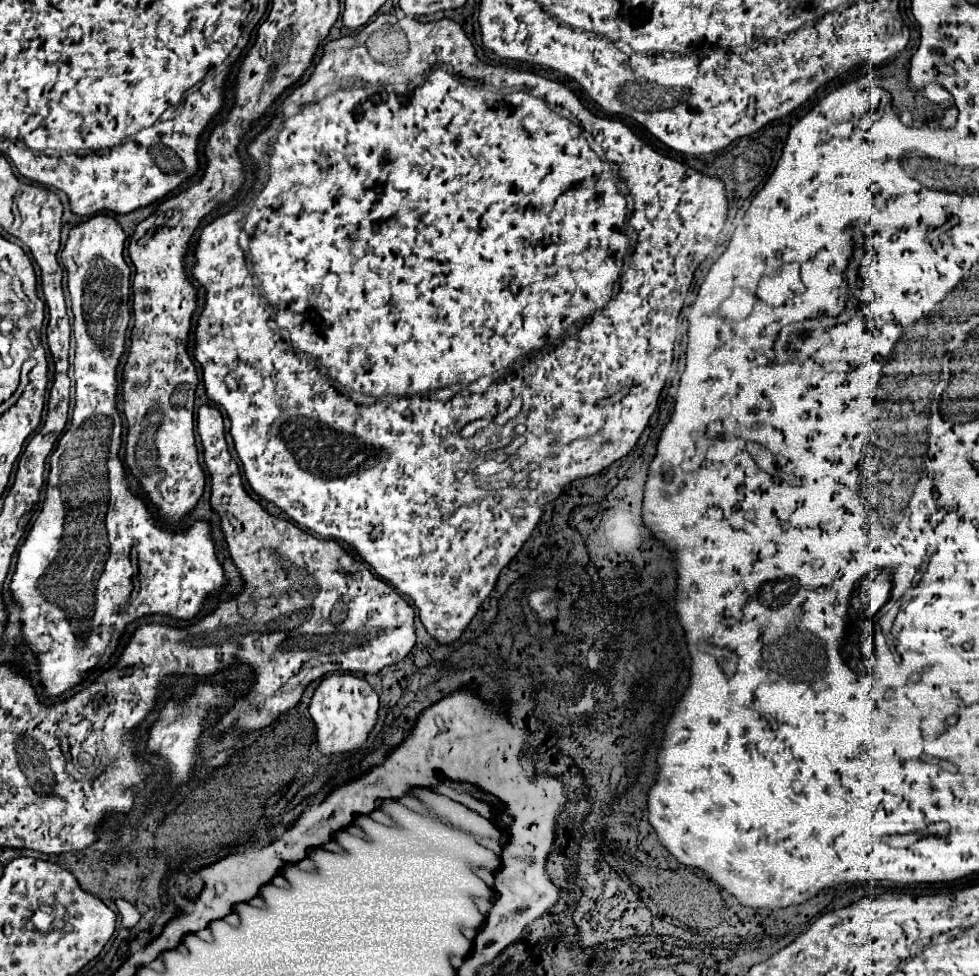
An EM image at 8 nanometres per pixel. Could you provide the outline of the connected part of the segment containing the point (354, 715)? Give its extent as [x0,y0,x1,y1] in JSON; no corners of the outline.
[309,674,379,756]

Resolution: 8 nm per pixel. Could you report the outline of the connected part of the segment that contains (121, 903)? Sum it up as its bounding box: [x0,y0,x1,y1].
[117,900,141,928]

